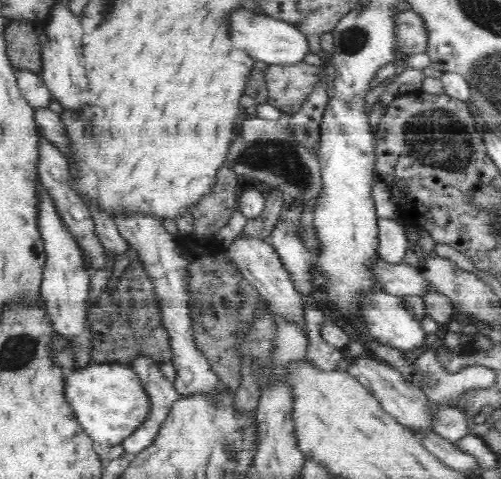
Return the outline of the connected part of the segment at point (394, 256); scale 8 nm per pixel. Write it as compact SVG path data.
M379 218L378 252L383 261L391 265L404 263L408 239L404 232L404 220Z

